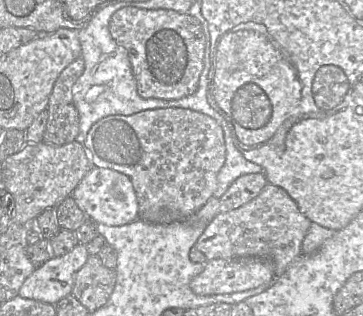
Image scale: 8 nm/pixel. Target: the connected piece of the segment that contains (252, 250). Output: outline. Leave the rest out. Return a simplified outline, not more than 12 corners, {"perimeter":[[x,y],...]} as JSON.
{"perimeter":[[267,183],[218,213],[195,246],[208,260],[264,258],[280,277],[311,221]]}

